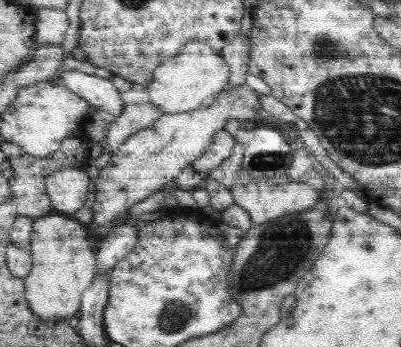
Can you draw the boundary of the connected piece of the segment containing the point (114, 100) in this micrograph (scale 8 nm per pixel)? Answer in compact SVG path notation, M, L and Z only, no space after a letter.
M66 72L59 75L59 84L81 96L87 103L104 110L108 118L119 117L125 109L121 94L111 79L87 75L80 72Z

